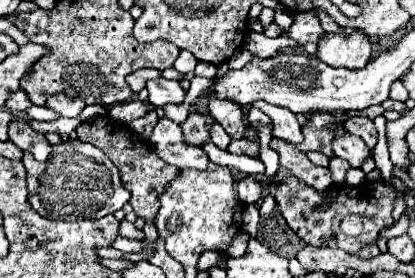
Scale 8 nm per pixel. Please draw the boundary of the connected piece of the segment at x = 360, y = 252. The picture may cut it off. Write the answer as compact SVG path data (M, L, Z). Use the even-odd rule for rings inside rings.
M288 177L276 189L276 203L282 217L304 243L314 247L332 247L332 249L338 247L362 259L370 259L380 253L376 247L376 237L382 229L394 223L390 215L392 201L394 201L394 189L386 183L376 185L372 191L368 191L366 187L342 185L340 189L330 187L326 193L320 193L298 181L296 177ZM326 195L332 195L334 199L330 207L324 203Z

